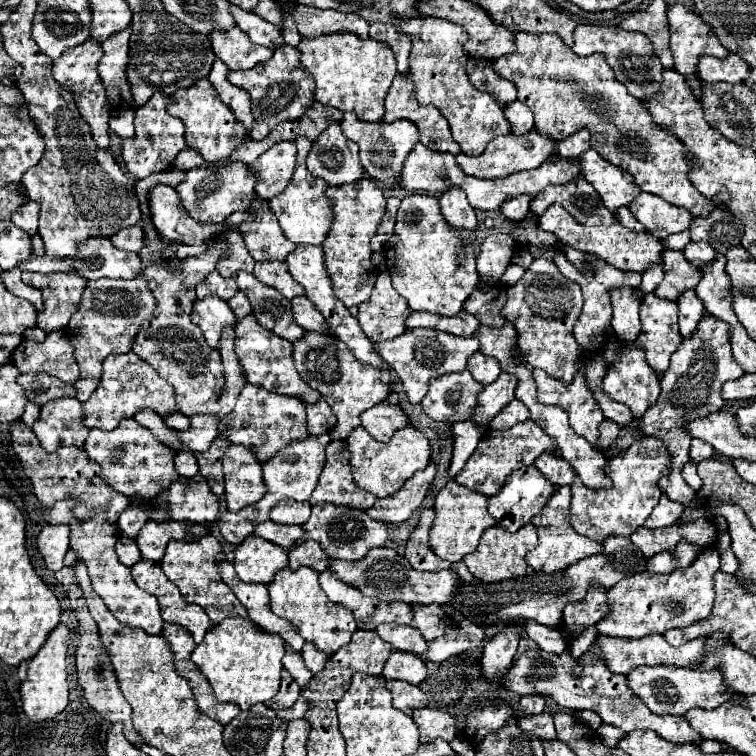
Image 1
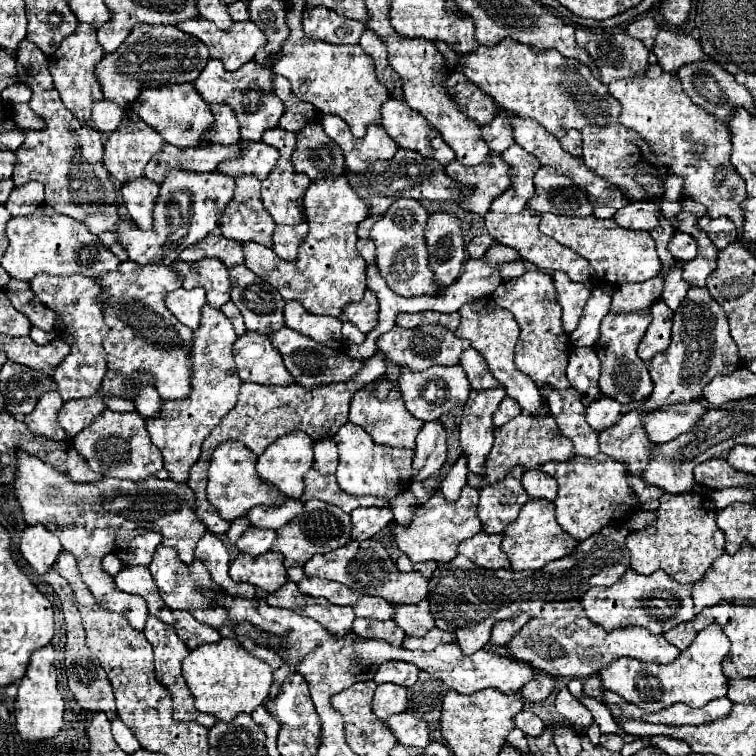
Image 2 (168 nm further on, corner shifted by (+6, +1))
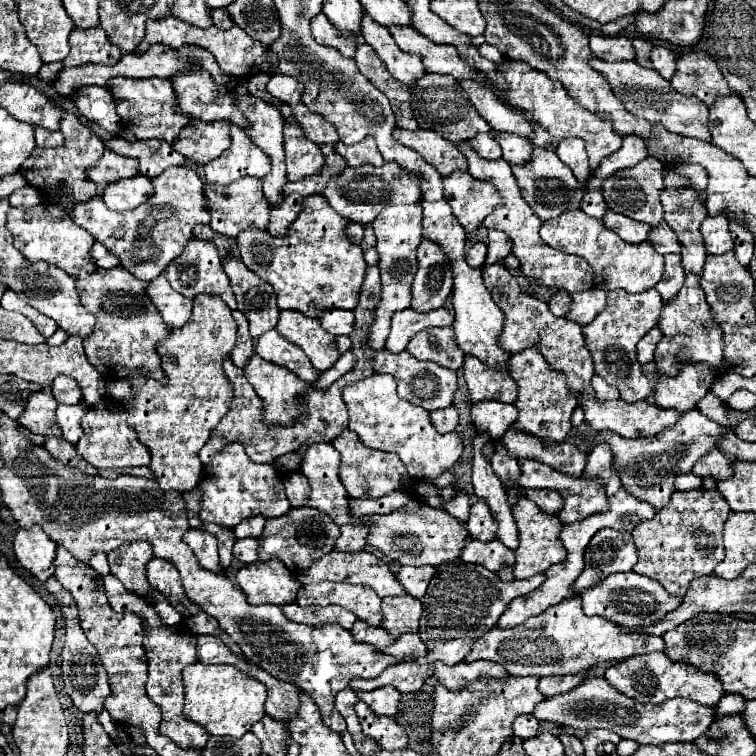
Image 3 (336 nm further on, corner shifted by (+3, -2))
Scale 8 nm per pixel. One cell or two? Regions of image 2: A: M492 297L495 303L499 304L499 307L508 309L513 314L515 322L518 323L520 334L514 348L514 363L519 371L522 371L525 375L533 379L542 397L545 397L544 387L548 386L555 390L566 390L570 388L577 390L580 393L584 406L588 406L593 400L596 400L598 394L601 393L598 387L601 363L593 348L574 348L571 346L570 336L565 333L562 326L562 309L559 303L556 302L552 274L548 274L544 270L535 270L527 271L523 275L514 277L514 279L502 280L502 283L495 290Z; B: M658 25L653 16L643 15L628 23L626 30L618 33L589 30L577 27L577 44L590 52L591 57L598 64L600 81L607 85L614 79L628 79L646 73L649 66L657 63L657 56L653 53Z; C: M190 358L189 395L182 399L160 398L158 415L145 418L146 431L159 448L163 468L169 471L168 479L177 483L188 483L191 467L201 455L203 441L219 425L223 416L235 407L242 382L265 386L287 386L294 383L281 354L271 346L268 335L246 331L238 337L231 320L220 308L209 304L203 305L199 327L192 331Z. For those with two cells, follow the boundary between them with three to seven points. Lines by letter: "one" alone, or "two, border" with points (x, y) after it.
A: two, border (573, 347), (567, 356), (565, 370), (566, 378), (571, 387)
B: two, border (625, 31), (637, 38), (646, 48), (648, 51), (647, 63), (649, 65)
C: two, border (238, 337), (233, 344), (233, 357), (235, 370), (241, 382)

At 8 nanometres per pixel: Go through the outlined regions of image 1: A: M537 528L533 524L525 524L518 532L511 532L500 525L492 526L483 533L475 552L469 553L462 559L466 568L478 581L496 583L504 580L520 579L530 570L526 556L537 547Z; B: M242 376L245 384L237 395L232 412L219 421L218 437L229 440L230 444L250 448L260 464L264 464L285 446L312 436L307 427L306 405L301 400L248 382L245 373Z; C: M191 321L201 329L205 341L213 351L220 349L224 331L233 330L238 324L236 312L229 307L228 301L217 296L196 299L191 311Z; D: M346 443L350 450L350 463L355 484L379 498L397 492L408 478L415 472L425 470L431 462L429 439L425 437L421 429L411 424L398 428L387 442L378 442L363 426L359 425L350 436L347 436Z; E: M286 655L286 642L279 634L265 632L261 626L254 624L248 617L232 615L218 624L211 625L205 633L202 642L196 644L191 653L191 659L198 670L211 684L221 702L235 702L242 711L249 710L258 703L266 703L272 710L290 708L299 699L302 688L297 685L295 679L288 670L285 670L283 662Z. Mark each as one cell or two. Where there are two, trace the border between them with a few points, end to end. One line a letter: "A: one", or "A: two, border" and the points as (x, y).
A: one
B: one
C: one
D: one
E: two, border (283, 666), (281, 668), (279, 687), (276, 693), (265, 702)

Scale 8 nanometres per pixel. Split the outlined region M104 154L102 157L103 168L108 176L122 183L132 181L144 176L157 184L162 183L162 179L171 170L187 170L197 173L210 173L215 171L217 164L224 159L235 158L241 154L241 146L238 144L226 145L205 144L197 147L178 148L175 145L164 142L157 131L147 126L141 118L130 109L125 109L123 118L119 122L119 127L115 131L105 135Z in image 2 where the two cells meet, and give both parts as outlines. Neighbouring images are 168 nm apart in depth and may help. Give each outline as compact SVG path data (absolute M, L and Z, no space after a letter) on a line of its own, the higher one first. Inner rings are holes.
M125 109L123 118L121 122L119 122L119 127L117 127L115 131L105 135L103 142L103 168L107 171L108 176L112 177L116 182L119 182L120 185L144 176L144 167L147 166L147 162L152 159L156 153L159 153L160 148L163 148L164 145L164 139L160 138L157 131L147 126L144 121L130 109Z
M164 142L163 148L153 156L144 167L144 177L157 184L171 170L187 170L197 173L215 171L217 164L224 159L235 158L241 154L238 144L226 145L205 144L197 147L178 148Z

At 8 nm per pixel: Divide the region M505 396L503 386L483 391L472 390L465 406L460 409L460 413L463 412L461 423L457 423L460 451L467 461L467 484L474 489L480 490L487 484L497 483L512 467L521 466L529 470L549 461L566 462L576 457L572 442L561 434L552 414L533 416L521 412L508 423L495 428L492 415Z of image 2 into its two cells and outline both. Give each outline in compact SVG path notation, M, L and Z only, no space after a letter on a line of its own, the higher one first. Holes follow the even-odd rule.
M503 386L483 391L472 390L465 406L460 409L460 413L463 412L461 423L457 423L460 451L467 461L468 471L480 475L480 478L486 474L487 456L494 442L492 415L505 396Z
M521 412L520 415L508 421L494 430L494 442L490 454L487 456L486 474L480 475L468 473L467 484L480 490L487 484L497 483L512 467L521 466L525 470L539 468L539 464L549 461L566 462L576 457L572 442L564 437L557 428L552 414L548 416L533 416Z

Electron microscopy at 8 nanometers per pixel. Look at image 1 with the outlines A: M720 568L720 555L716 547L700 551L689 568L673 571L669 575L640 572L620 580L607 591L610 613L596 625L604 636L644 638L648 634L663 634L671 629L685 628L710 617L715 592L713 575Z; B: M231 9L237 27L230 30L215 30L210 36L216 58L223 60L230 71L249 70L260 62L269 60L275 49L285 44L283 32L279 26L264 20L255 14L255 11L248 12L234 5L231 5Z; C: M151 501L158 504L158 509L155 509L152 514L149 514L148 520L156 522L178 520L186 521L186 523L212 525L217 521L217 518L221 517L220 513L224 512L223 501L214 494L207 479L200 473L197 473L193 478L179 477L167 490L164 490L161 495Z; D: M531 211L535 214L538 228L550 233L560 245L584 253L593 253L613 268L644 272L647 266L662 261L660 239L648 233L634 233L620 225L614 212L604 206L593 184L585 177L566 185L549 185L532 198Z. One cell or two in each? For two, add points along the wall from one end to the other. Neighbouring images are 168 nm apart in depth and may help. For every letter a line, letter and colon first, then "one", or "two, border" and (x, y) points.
A: one
B: two, border (237, 27), (254, 43), (271, 47), (274, 50)
C: one
D: two, border (536, 218), (551, 203), (556, 202), (560, 203), (580, 223), (585, 225), (619, 224)

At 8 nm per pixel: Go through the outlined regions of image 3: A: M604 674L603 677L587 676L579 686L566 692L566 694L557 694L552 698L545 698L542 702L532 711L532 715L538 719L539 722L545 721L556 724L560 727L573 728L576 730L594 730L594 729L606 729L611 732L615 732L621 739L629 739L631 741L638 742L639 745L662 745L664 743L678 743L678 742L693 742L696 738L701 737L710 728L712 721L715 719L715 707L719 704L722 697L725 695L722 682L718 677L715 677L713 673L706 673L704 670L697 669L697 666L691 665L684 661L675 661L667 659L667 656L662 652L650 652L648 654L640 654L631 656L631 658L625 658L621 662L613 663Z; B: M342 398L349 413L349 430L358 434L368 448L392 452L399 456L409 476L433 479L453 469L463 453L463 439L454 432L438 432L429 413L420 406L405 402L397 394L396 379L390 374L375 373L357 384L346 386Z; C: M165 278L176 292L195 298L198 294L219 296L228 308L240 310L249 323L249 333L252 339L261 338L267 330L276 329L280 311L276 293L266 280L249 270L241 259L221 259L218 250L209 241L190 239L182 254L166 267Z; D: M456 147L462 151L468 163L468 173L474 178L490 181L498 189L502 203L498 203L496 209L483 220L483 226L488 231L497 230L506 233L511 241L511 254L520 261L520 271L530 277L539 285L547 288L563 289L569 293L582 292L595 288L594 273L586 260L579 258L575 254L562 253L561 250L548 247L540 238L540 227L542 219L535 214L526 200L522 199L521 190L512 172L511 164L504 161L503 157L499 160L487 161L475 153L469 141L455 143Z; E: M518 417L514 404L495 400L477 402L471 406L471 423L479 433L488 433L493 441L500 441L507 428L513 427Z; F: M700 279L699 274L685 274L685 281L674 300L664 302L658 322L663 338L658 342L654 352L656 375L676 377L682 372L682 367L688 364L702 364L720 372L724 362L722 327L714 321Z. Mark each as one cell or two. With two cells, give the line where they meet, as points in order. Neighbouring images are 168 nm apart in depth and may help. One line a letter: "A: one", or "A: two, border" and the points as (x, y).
A: two, border (602, 677), (623, 695), (642, 703), (656, 704), (678, 696), (701, 705), (714, 707)
B: one
C: two, border (222, 260), (221, 266), (229, 280), (237, 308)
D: one
E: one
F: one

